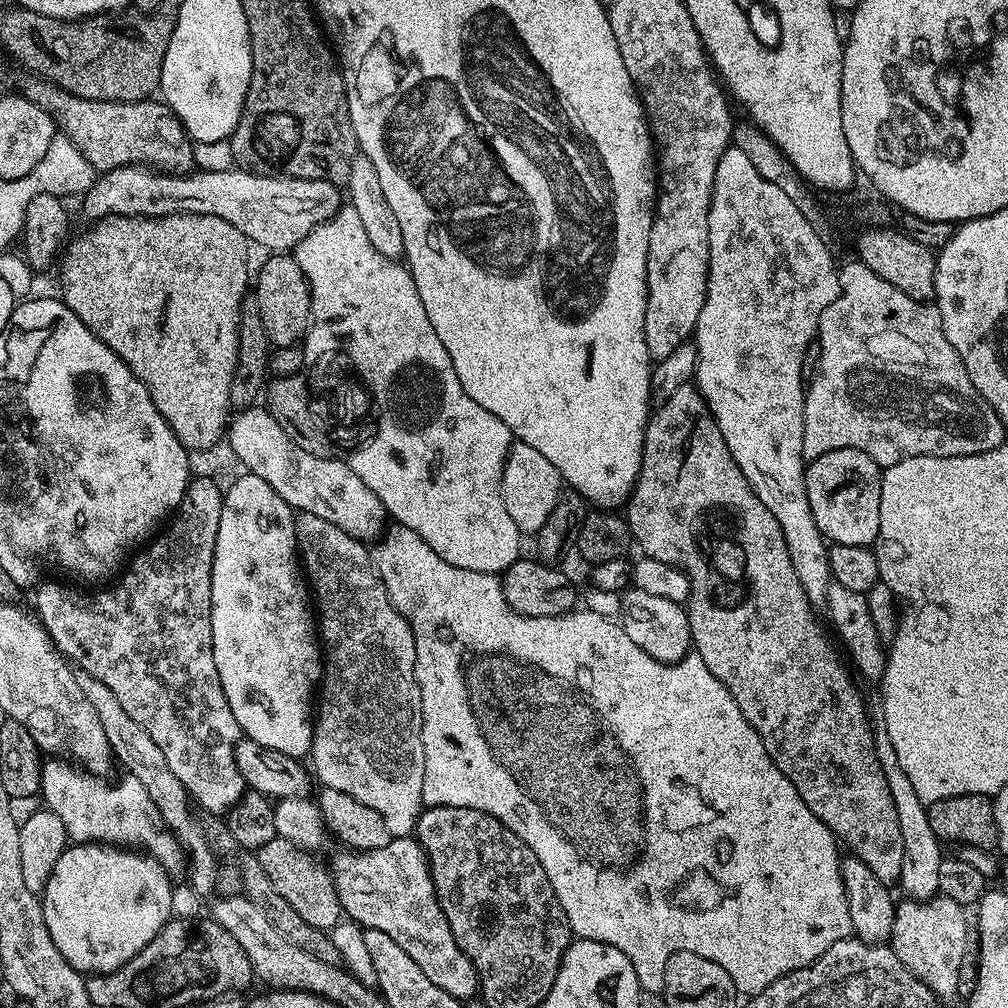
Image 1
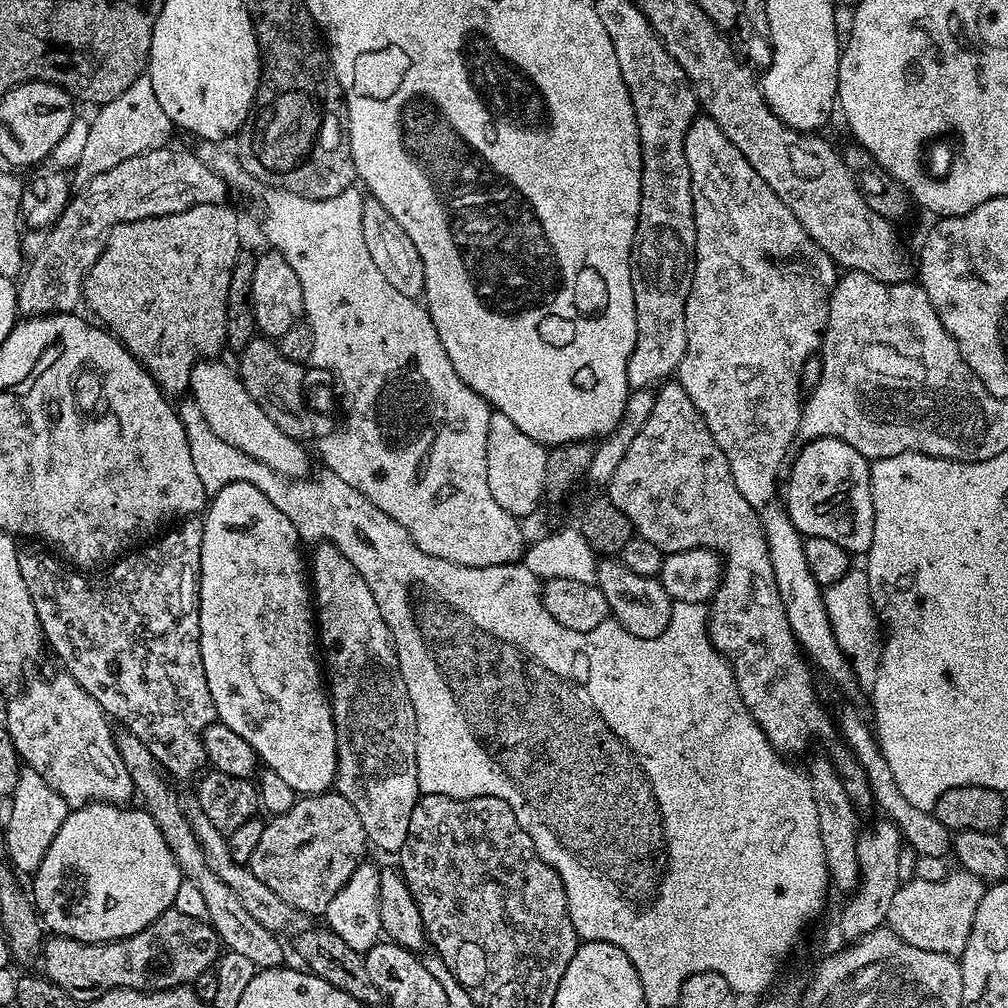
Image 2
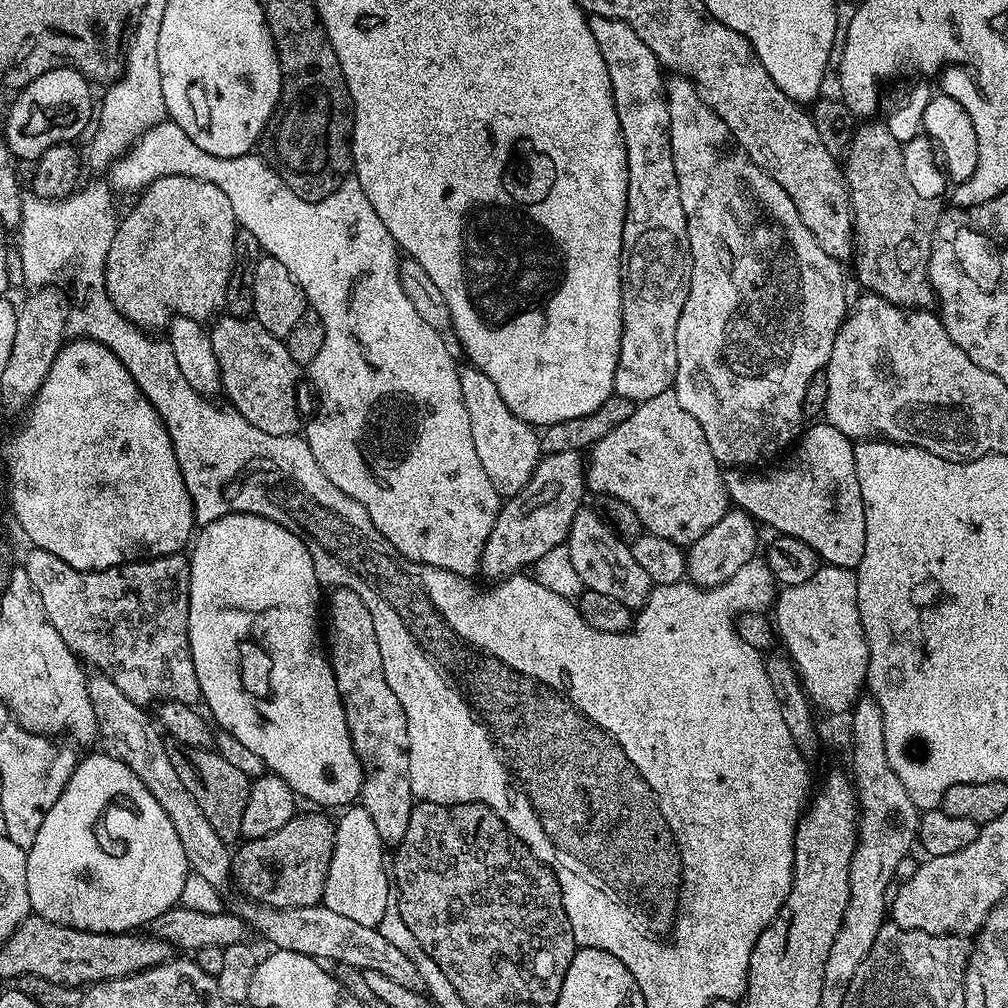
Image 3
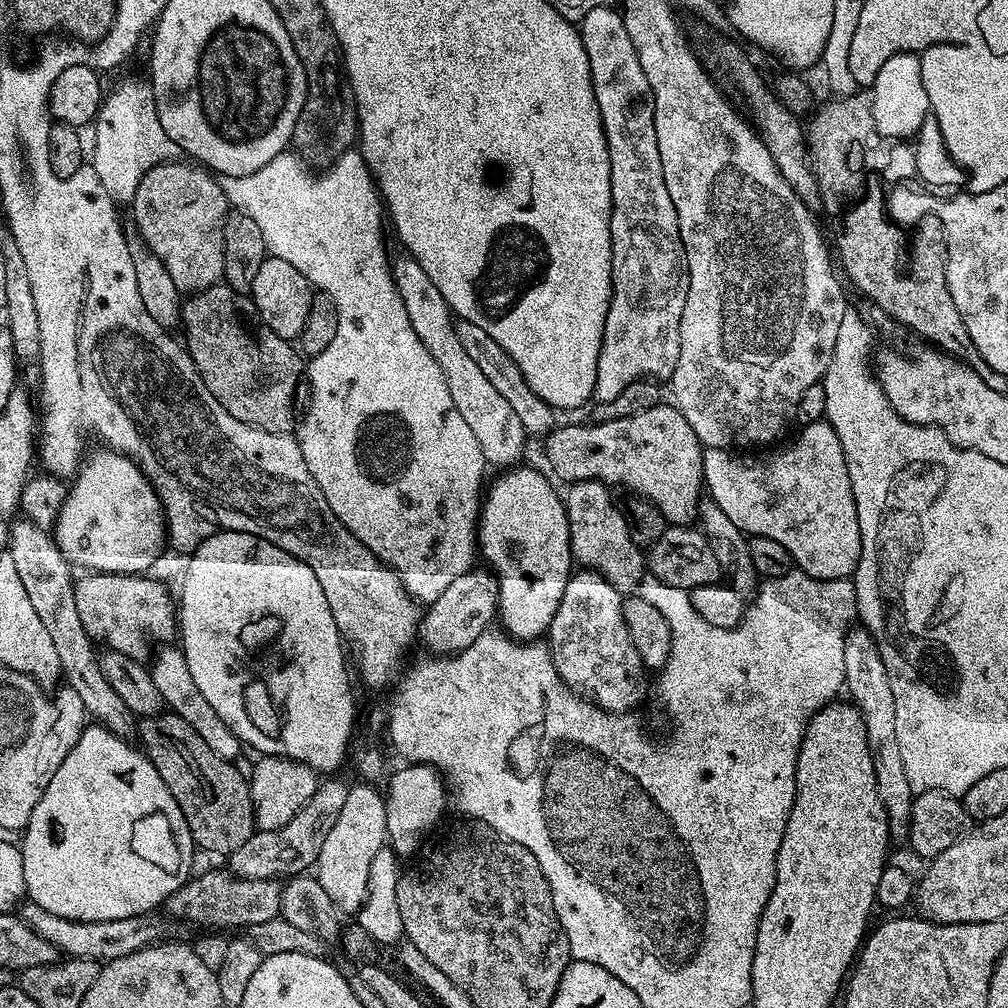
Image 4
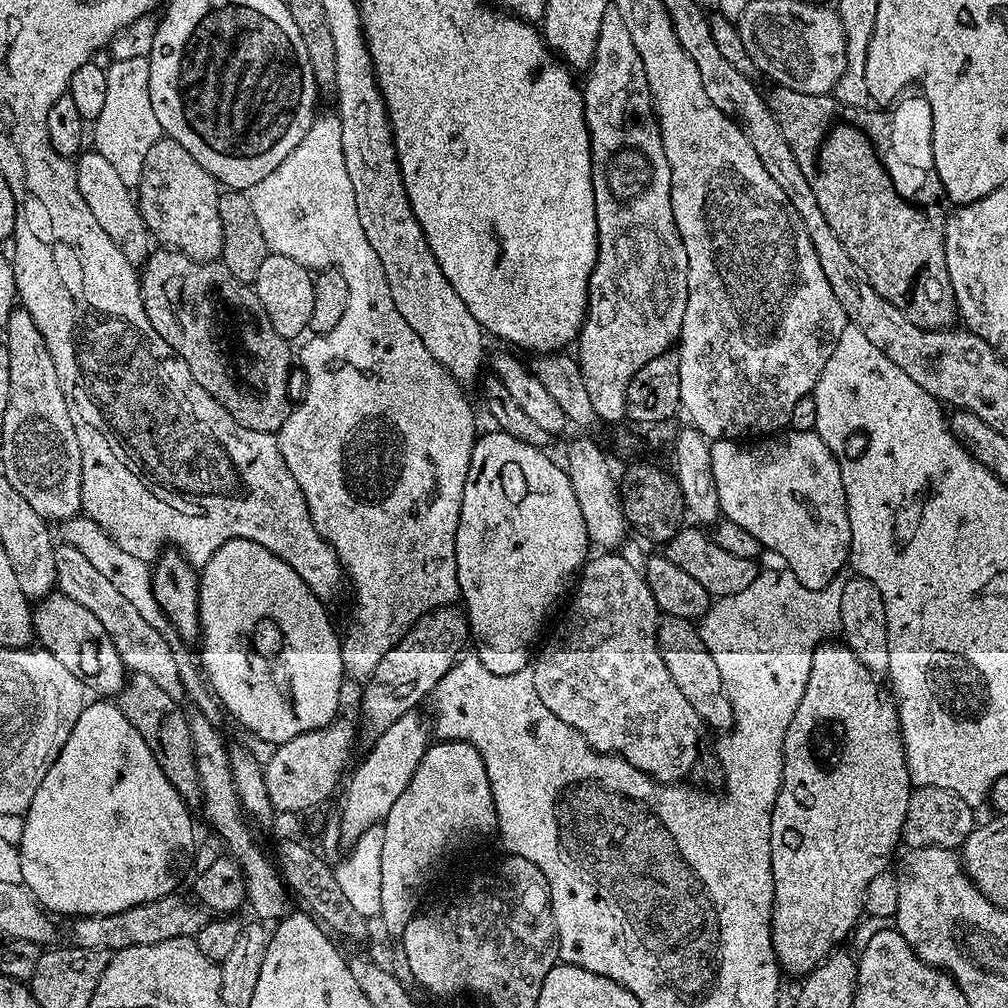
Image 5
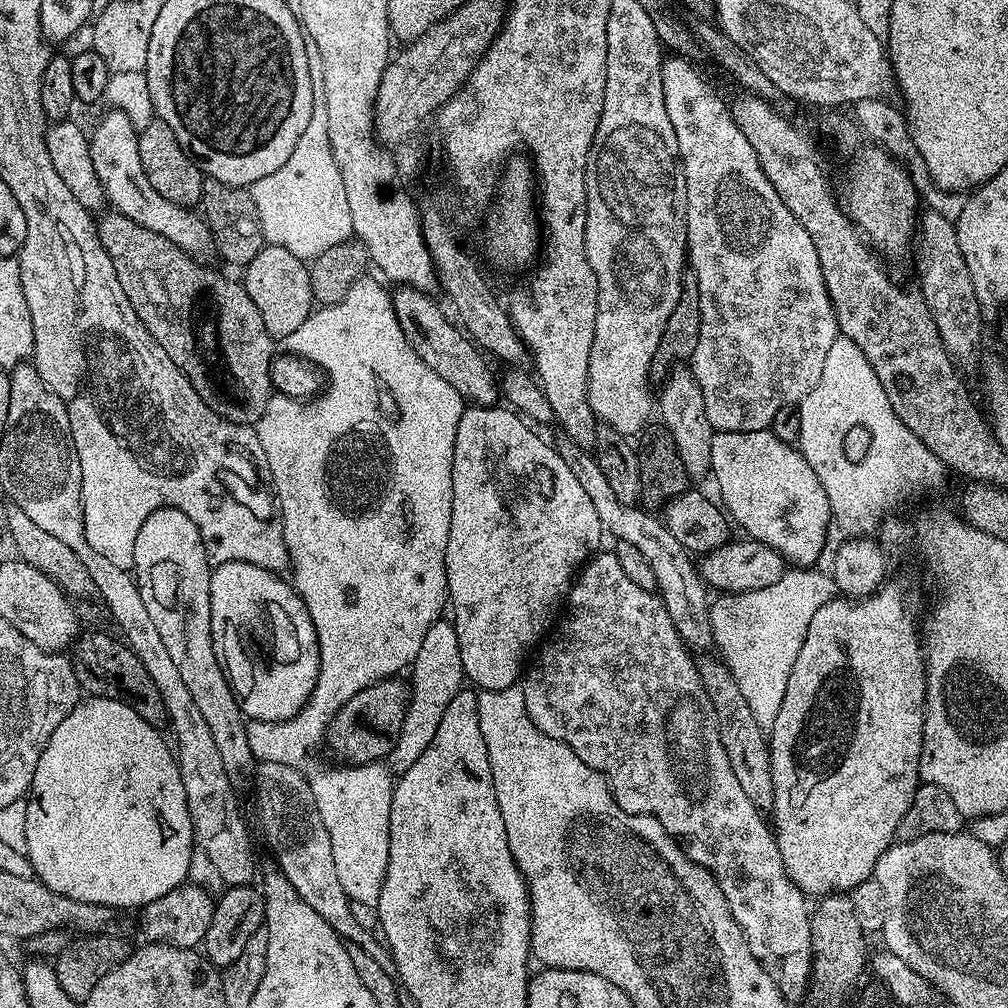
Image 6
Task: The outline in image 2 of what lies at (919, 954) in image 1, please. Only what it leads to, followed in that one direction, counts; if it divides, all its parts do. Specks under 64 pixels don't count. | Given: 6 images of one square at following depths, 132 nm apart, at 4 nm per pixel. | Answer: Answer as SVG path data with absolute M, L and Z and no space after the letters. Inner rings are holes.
M963 870L949 871L948 876L942 878L940 882L926 882L915 878L909 881L909 884L908 881L901 883L900 889L894 894L894 902L890 902L887 927L896 932L898 938L910 942L910 946L959 957L970 938L970 926L974 926L974 910L978 910L978 902L982 902L982 894L986 887L985 881Z

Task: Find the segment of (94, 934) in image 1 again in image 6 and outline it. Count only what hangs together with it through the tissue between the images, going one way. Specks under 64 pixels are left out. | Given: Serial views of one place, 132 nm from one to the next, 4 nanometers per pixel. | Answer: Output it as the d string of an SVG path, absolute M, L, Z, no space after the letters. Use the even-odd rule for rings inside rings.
M84 698L76 709L50 734L46 746L42 750L42 758L38 758L38 770L34 770L32 787L26 797L26 842L28 861L32 863L35 879L41 880L50 890L62 894L66 898L74 898L78 902L105 904L121 910L139 910L144 905L162 898L162 894L170 894L170 890L188 880L188 871L194 857L194 837L192 835L192 819L188 809L186 790L182 786L180 770L176 766L176 758L171 745L166 744L159 734L160 730L152 725L132 707L117 700L101 700Z

